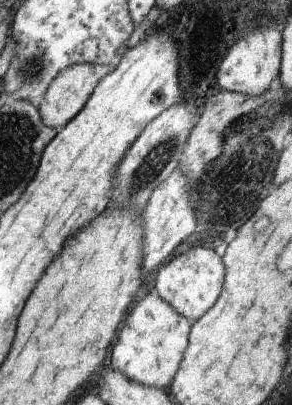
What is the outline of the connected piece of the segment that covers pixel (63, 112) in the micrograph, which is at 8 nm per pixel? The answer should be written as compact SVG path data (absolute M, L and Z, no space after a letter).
M91 62L70 65L59 72L47 86L37 109L45 125L59 130L83 109L99 80L109 72L107 66Z

